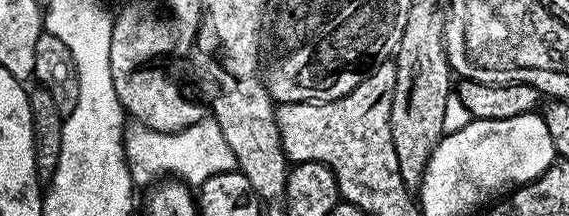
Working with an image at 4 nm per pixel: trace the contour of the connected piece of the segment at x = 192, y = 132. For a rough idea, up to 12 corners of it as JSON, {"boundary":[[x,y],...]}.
{"boundary":[[212,117],[176,134],[123,130],[140,187],[162,173],[199,187],[237,168]]}

